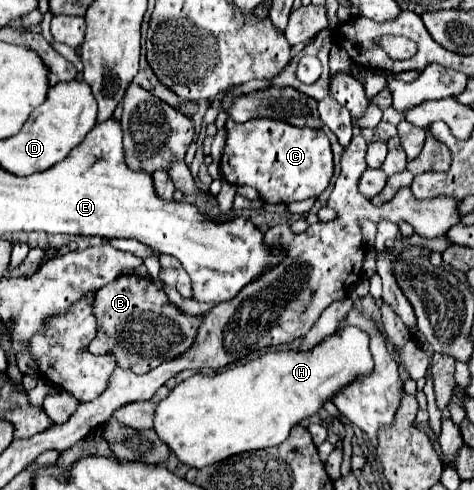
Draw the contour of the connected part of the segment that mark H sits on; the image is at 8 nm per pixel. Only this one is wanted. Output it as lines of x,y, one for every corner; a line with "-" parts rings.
350,326
338,334
332,334
310,352
268,352
244,366
230,366
212,376
190,376
158,402
154,412
154,430
180,462
190,468
204,468
240,452
282,444
288,438
292,426
316,414
322,404
330,400
334,392
342,390
344,384
352,382
352,378
358,374
370,374
372,366
374,362
368,348
368,334

